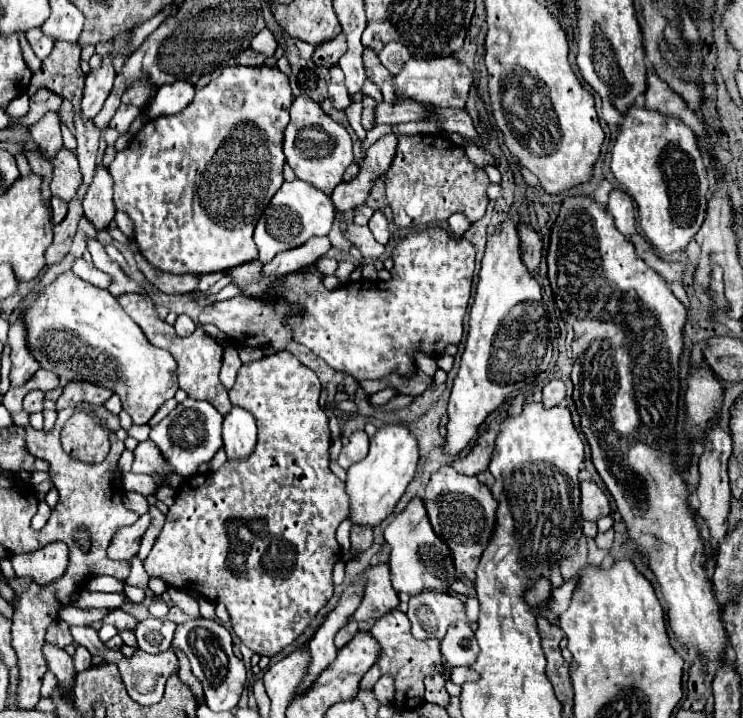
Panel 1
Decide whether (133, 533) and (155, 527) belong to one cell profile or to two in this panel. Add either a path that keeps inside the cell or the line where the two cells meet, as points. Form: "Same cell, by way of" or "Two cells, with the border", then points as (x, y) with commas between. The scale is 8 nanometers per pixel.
Two cells, with the border (137, 555), (141, 544), (141, 539), (143, 538), (143, 535), (145, 534), (145, 532), (151, 524), (151, 515), (148, 513)

